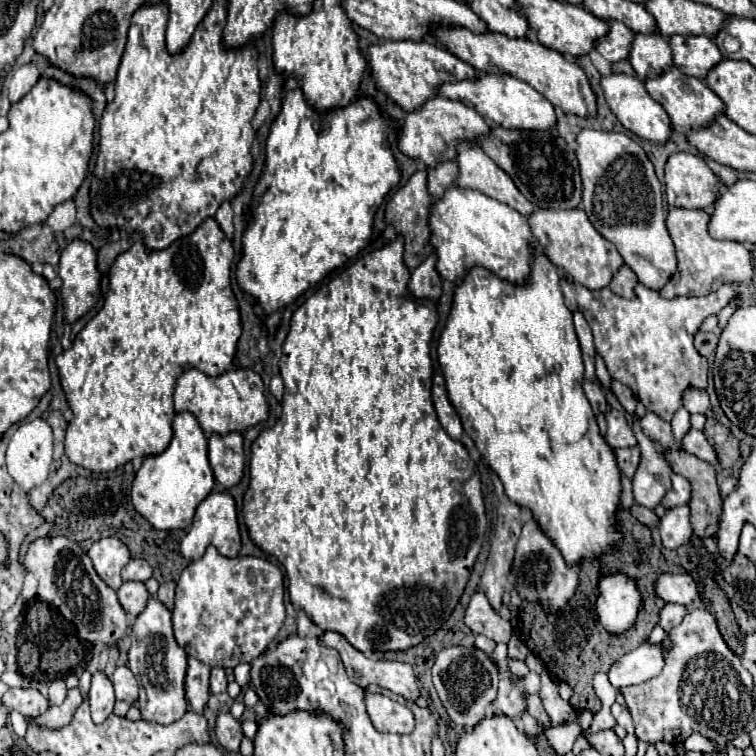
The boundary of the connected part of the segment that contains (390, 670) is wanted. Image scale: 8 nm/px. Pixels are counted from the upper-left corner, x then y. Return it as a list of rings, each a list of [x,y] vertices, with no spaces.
[[[325,632],[325,634],[321,636],[321,642],[323,642],[325,646],[329,646],[329,648],[335,648],[335,650],[341,654],[341,660],[343,660],[343,664],[345,664],[347,674],[349,674],[351,682],[355,682],[357,686],[367,688],[369,684],[377,684],[377,686],[381,686],[381,688],[391,690],[393,694],[403,696],[403,698],[409,700],[409,702],[415,702],[415,700],[421,696],[421,694],[419,694],[419,680],[417,680],[417,676],[415,676],[415,670],[413,670],[409,664],[391,662],[391,660],[379,660],[379,662],[369,660],[363,652],[355,650],[355,648],[353,648],[341,634],[337,634],[337,632]]]

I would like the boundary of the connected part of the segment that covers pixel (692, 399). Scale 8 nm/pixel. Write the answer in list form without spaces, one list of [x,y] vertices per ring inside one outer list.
[[[687,388],[681,398],[683,398],[683,408],[689,410],[691,414],[693,412],[705,414],[709,410],[709,396],[701,388]]]

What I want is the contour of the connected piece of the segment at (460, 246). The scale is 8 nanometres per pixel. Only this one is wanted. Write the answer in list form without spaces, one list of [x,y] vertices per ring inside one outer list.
[[[457,186],[447,188],[443,198],[435,200],[431,206],[429,232],[441,278],[457,282],[473,266],[483,266],[493,274],[503,276],[503,280],[511,280],[513,284],[527,280],[529,242],[533,240],[527,218],[479,190]]]

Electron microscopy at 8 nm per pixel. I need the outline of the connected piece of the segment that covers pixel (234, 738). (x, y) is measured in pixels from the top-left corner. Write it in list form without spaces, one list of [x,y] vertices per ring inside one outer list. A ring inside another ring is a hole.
[[[221,712],[217,716],[217,724],[215,724],[215,736],[219,740],[219,744],[223,748],[227,748],[229,752],[237,752],[241,738],[243,738],[243,730],[241,730],[241,722],[235,720],[229,712]]]

